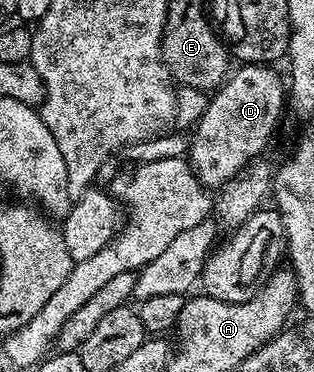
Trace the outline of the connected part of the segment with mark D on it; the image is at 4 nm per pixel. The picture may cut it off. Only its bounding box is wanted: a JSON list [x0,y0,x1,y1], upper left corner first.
[187,63,287,191]

